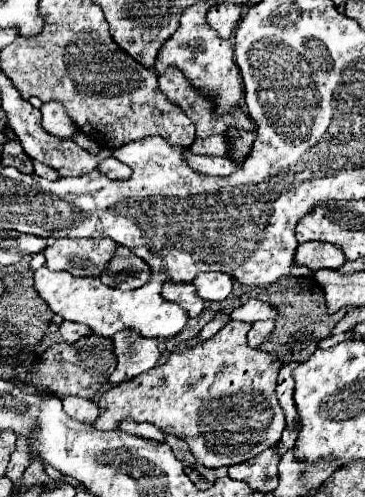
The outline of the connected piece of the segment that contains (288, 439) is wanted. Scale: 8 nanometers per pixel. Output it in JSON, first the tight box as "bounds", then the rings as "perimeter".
{"bounds":[275,422,299,456],"perimeter":[[[297,422],[297,428],[295,428],[295,432],[283,432],[283,436],[281,436],[281,442],[277,444],[277,448],[275,448],[275,452],[277,452],[277,456],[283,456],[287,450],[291,450],[293,448],[293,444],[295,444],[295,440],[297,440],[297,432],[299,432],[299,422]]]}

